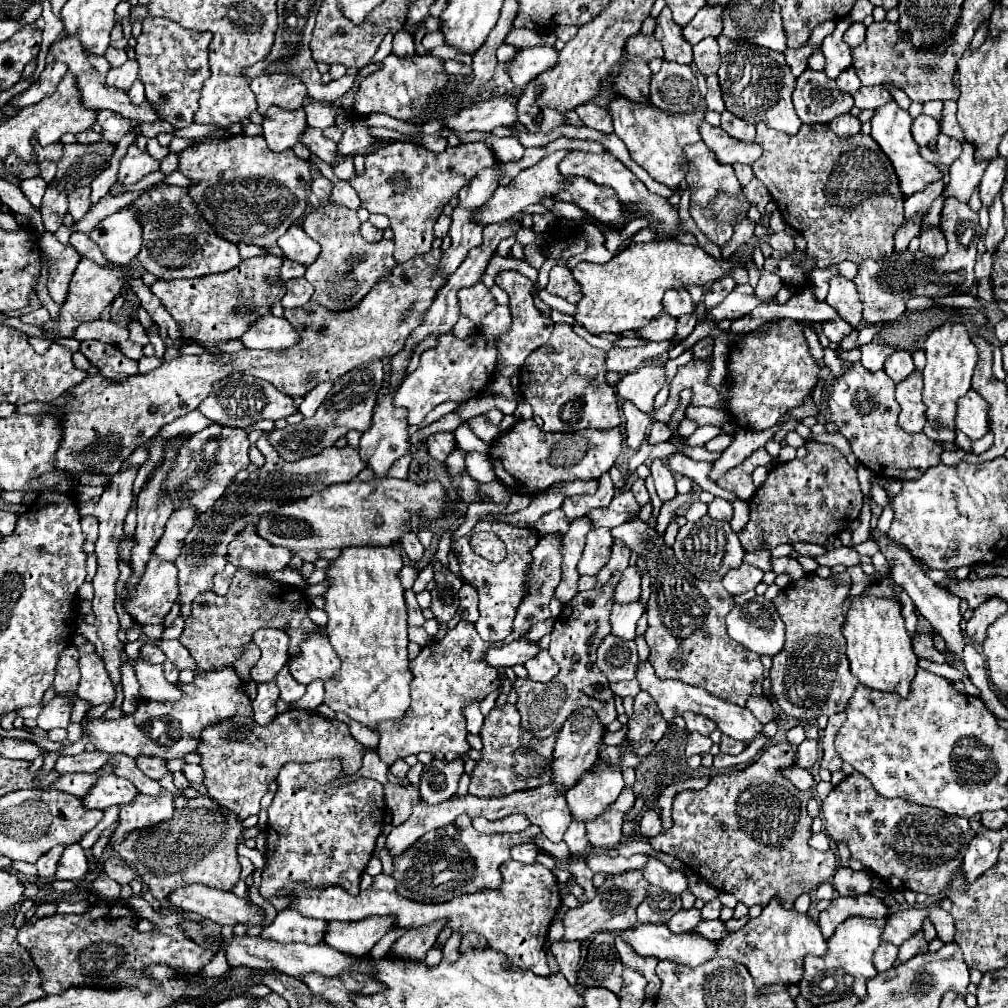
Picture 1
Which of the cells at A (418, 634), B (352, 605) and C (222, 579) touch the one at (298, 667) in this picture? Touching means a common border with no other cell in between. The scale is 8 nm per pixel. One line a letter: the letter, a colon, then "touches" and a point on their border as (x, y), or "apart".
A: apart
B: touches (336, 653)
C: apart

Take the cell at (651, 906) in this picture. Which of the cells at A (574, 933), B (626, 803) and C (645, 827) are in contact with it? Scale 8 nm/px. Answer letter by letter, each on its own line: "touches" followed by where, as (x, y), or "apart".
A: touches (640, 903)
B: apart
C: apart

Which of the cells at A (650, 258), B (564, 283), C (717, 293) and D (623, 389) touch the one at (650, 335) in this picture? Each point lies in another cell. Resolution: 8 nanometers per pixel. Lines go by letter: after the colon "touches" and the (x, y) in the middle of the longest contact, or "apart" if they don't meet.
A: touches (649, 321)
B: apart
C: apart
D: apart

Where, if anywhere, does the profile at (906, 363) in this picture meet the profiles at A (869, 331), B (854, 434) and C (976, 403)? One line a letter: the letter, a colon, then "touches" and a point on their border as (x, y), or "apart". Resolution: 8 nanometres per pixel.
A: apart
B: touches (889, 376)
C: apart

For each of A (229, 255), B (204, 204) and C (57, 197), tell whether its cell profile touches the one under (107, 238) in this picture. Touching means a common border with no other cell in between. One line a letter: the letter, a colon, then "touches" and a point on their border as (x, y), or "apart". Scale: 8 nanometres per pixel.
A: touches (140, 227)
B: apart
C: apart

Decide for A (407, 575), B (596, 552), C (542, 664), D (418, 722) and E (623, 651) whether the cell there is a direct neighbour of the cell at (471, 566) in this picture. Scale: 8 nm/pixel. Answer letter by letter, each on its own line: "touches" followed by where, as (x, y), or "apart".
A: apart
B: apart
C: apart
D: touches (479, 635)
E: apart

